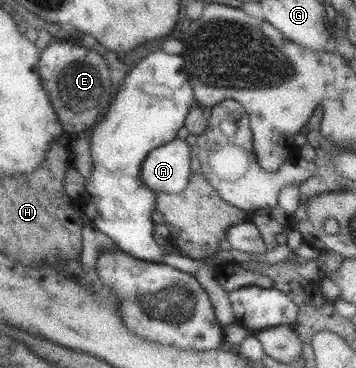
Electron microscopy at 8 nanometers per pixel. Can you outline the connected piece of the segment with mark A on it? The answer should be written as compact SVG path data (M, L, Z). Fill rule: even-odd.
M173 139L145 157L139 175L153 192L179 194L187 186L192 174L189 164L191 151L183 139Z

